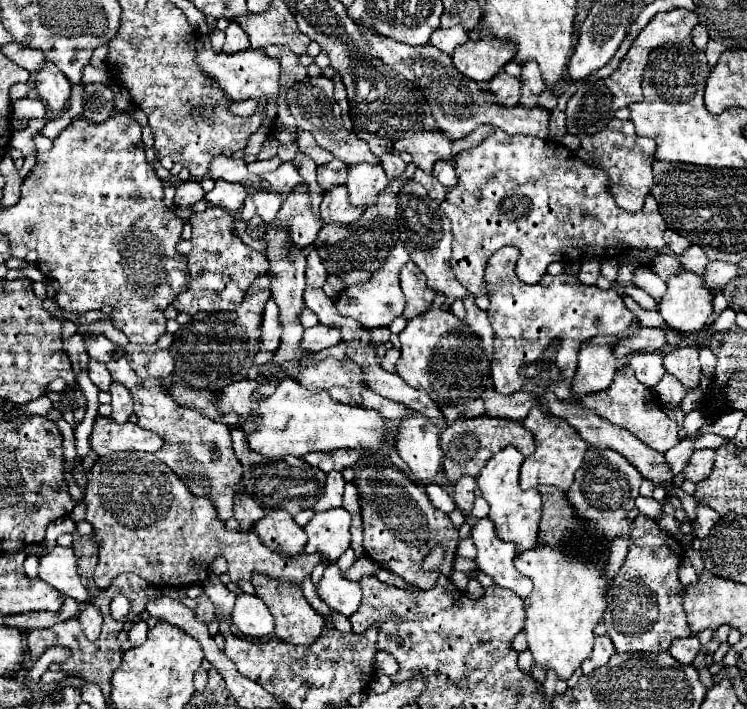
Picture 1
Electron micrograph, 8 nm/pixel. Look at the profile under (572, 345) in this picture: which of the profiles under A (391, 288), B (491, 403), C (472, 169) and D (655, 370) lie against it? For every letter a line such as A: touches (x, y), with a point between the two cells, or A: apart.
A: apart
B: touches (512, 392)
C: touches (489, 259)
D: apart

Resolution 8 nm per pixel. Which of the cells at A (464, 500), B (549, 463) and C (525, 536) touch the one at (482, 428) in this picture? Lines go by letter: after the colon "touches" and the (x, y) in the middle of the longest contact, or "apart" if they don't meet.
A: touches (461, 476)
B: touches (533, 437)
C: touches (499, 451)

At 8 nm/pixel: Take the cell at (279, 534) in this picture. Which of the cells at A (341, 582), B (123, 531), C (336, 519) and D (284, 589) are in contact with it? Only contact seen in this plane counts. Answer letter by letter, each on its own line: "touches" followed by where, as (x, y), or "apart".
A: apart
B: touches (273, 548)
C: touches (306, 539)
D: apart

